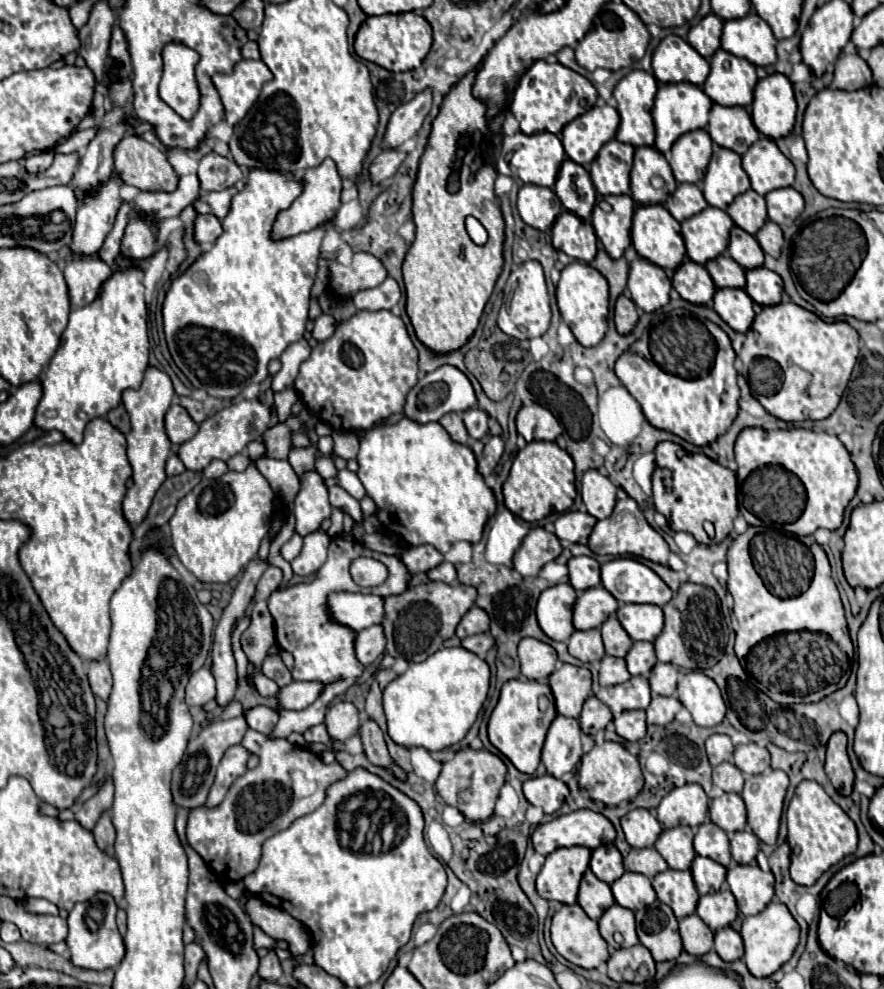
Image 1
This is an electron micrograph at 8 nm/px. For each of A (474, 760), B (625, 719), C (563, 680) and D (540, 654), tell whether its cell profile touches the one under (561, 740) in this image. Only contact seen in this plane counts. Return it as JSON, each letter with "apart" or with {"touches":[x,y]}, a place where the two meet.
{"A":"apart","B":"apart","C":{"touches":[567,716]},"D":"apart"}

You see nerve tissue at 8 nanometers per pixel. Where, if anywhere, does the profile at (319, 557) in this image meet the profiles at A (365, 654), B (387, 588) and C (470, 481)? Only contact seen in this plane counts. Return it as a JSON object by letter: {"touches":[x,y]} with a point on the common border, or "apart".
{"A":"apart","B":{"touches":[326,556]},"C":"apart"}

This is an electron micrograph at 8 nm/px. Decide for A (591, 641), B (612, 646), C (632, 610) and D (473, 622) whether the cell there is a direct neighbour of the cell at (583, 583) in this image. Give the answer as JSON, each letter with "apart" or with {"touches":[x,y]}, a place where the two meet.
{"A":"apart","B":"apart","C":"apart","D":"apart"}

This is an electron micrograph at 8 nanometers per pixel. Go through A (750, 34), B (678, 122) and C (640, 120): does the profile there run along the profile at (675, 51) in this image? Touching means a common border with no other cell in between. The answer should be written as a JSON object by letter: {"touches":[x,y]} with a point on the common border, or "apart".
{"A":"apart","B":{"touches":[680,82]},"C":{"touches":[655,77]}}

